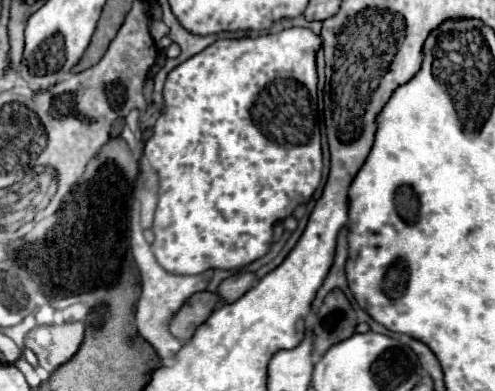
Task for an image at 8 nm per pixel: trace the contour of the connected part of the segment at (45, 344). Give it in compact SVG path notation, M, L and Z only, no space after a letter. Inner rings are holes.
M76 321L58 327L34 327L26 335L24 345L36 353L40 367L52 373L76 355L82 341L84 325Z

